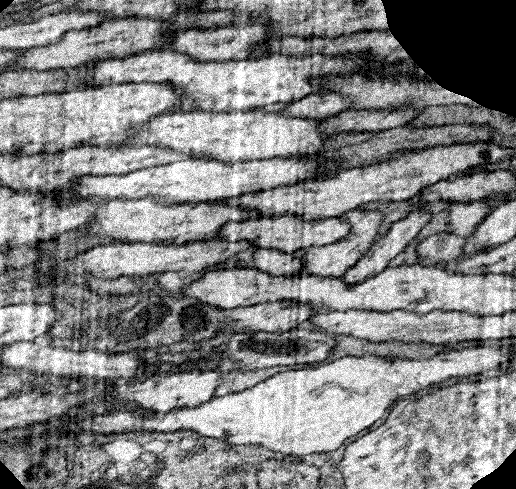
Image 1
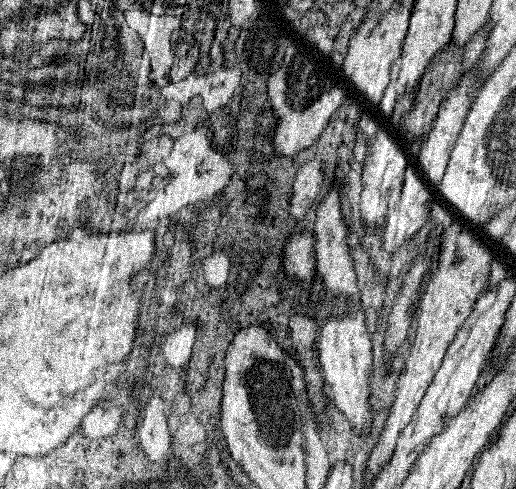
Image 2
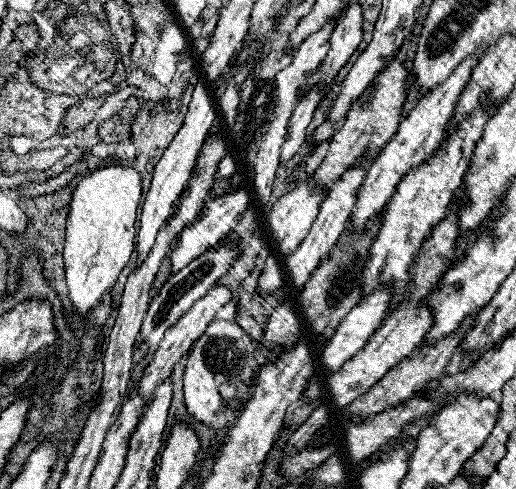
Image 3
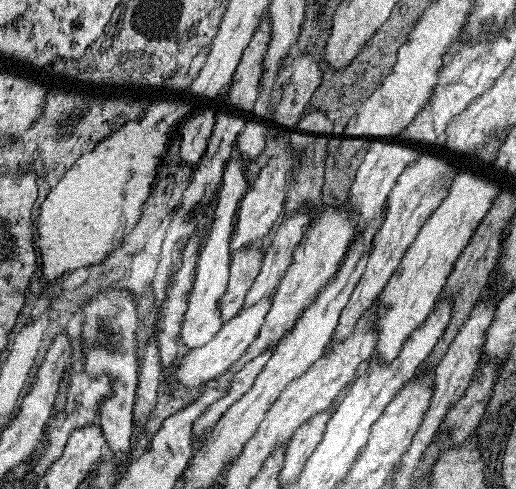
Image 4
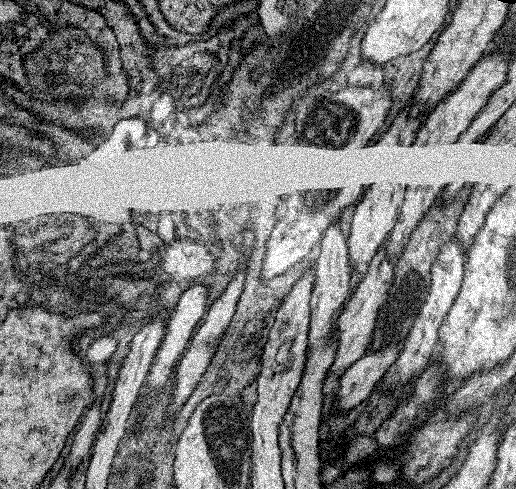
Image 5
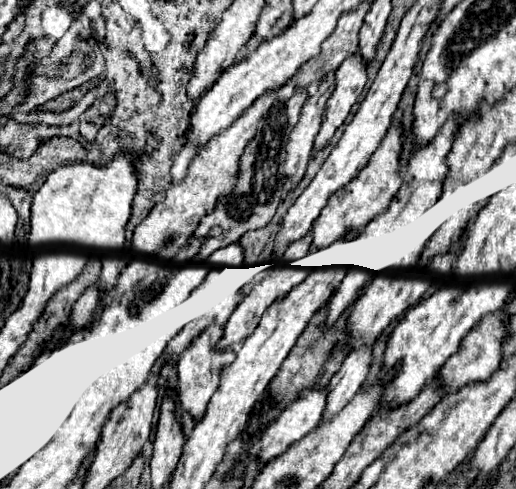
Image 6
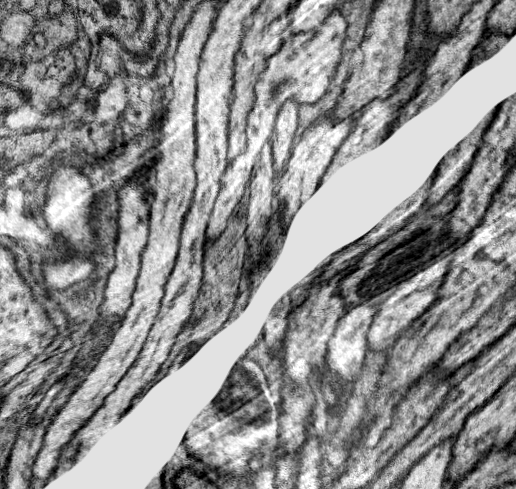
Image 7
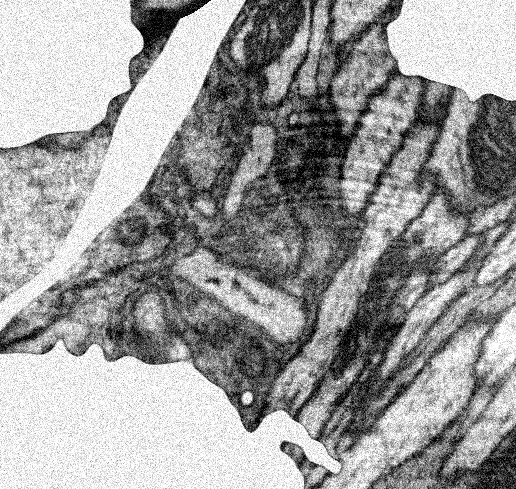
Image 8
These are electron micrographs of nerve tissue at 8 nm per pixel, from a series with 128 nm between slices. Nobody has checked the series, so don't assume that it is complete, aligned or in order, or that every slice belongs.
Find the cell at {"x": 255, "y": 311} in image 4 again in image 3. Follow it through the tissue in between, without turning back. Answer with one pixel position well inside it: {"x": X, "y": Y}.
{"x": 283, "y": 231}

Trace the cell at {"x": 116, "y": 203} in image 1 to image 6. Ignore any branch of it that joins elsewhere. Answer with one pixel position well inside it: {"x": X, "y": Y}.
{"x": 348, "y": 211}

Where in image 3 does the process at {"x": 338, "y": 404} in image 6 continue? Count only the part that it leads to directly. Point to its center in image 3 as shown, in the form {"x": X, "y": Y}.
{"x": 360, "y": 324}

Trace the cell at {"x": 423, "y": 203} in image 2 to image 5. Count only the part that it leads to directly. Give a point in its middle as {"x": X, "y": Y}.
{"x": 356, "y": 384}

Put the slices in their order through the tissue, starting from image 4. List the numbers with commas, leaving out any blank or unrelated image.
4, 1, 6, 3, 7, 5, 2, 8

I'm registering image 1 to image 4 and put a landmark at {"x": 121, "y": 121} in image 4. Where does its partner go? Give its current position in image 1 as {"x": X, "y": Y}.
{"x": 247, "y": 445}

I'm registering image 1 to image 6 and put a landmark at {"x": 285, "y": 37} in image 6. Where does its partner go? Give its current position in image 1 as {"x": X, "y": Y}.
{"x": 37, "y": 404}

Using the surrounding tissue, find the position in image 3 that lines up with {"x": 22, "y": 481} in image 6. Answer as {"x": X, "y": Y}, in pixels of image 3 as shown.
{"x": 29, "y": 462}

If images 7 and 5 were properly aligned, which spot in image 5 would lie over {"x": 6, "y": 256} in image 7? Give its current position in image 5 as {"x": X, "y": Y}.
{"x": 29, "y": 320}

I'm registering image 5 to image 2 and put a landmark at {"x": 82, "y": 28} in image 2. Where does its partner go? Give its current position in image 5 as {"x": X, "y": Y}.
{"x": 101, "y": 49}

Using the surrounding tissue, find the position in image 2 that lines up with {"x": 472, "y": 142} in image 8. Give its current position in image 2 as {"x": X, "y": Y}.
{"x": 490, "y": 131}

